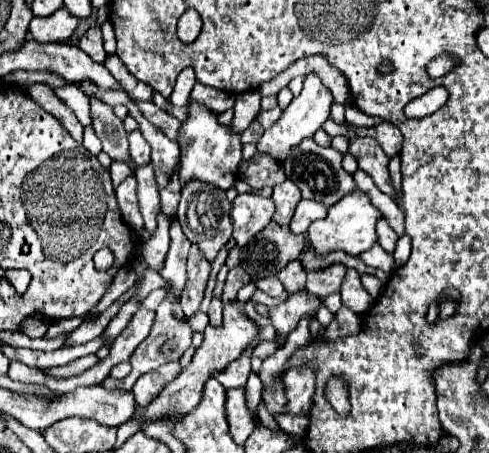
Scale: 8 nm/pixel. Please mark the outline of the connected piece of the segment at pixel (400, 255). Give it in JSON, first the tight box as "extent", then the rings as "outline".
{"extent":[394,234,410,268],"outline":[[[404,234],[404,236],[398,240],[398,246],[396,246],[396,250],[394,250],[396,266],[398,266],[398,268],[404,266],[406,260],[408,260],[408,256],[410,256],[410,236]]]}

